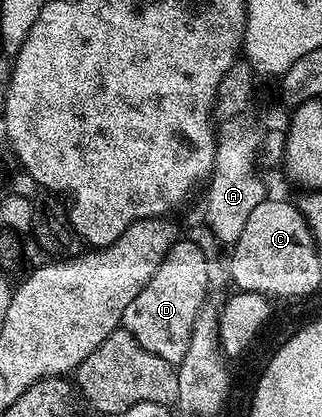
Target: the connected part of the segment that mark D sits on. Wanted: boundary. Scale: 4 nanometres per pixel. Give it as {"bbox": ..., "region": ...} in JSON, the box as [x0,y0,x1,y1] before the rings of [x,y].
{"bbox":[121,237,209,365],"region":[[[184,237],[178,238],[174,242],[173,248],[165,254],[165,259],[155,269],[155,273],[151,277],[151,281],[147,281],[147,285],[135,297],[135,301],[131,301],[131,305],[127,305],[127,309],[121,318],[124,330],[131,333],[131,337],[135,337],[135,341],[139,341],[139,345],[143,345],[143,349],[147,349],[147,353],[155,353],[155,357],[163,357],[163,361],[172,363],[174,365],[183,361],[183,353],[187,353],[187,345],[191,341],[191,331],[195,325],[195,319],[199,317],[199,313],[206,306],[205,303],[205,290],[209,287],[209,259],[205,256],[205,251],[197,243],[192,243],[189,239]]]}

